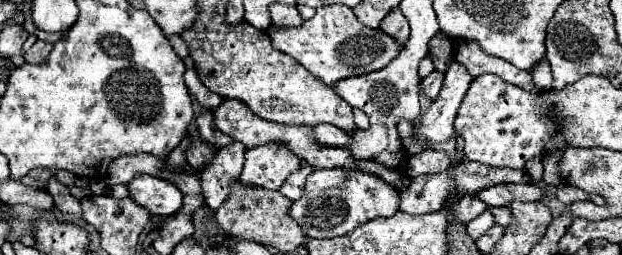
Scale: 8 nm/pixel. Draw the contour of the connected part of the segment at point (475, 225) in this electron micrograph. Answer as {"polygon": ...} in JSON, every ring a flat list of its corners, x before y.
{"polygon":[[485,209,477,219,471,221,471,225,467,225,467,233,471,239,479,239,481,235,485,235,491,227,495,225,495,217,489,209]]}

